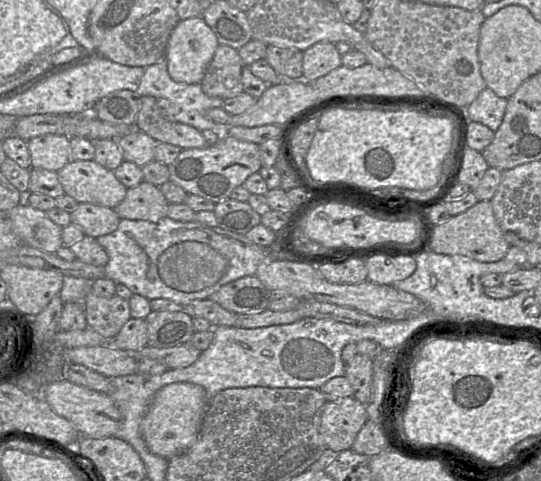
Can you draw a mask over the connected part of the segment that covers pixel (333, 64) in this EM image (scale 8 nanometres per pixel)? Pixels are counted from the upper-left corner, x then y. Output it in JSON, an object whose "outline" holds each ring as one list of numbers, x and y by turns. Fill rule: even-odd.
{"outline":[[318,42,303,51,302,78,313,83,318,78,327,75,330,71,340,67,342,55,337,51,335,44]]}

